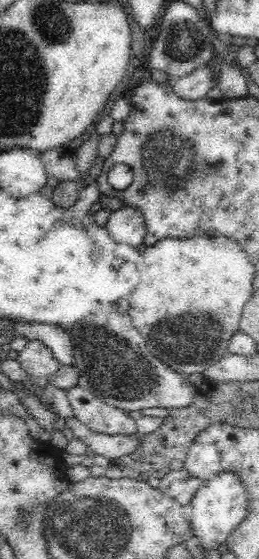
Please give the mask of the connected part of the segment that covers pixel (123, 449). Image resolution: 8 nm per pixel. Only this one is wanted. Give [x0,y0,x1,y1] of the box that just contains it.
[66,416,143,460]

